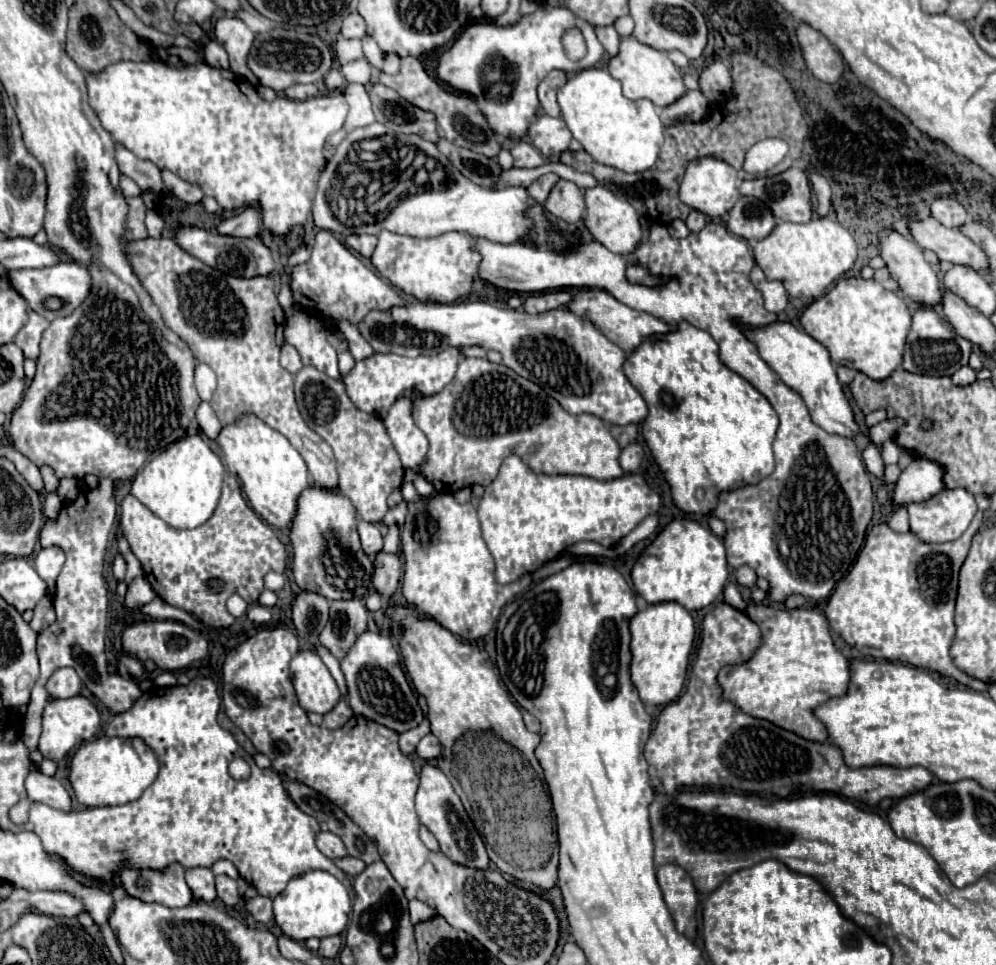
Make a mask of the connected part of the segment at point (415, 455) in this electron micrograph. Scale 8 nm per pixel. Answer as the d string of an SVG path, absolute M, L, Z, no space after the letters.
M396 399L384 417L384 425L402 459L402 465L406 469L416 469L428 453L428 439L412 419L412 399Z

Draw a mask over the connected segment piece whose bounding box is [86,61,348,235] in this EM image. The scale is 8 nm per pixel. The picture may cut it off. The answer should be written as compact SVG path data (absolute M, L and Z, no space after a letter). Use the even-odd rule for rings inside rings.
M120 61L116 65L108 65L102 73L98 75L88 75L86 77L88 83L88 95L90 95L90 105L96 111L102 127L106 131L112 133L112 137L128 147L136 157L140 159L148 159L152 161L158 169L168 169L172 173L176 173L178 177L196 183L198 187L202 187L204 195L214 197L218 201L218 205L222 209L242 209L242 207L250 207L250 205L260 205L262 209L262 217L264 217L264 227L272 233L272 235L286 235L292 227L296 225L304 225L310 211L312 211L312 201L316 195L316 185L318 185L318 177L326 165L326 155L324 155L324 143L326 139L336 133L342 125L344 119L348 115L348 103L344 99L342 93L330 93L330 95L316 95L312 99L304 99L304 101L294 101L288 99L284 95L276 97L274 101L266 101L262 99L262 95L256 93L256 89L240 75L232 73L232 71L224 71L224 69L216 69L210 67L208 63L198 63L198 65L184 65L184 67L170 67L166 63L134 63L134 61Z

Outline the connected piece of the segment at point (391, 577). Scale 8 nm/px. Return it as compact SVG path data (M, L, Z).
M390 553L376 555L372 583L382 599L390 599L396 593L398 581L400 581L400 567L402 567L402 563L400 563L398 555L390 555Z

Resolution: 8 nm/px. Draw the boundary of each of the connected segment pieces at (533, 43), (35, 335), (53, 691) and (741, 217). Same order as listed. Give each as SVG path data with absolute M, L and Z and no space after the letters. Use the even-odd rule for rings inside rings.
M540 7L532 15L524 15L514 25L496 25L492 21L474 23L466 27L452 47L448 47L440 55L438 63L438 79L450 83L454 89L458 87L462 93L468 93L476 99L480 111L488 119L488 125L494 133L518 141L526 131L530 121L538 113L538 97L536 87L538 83L554 69L564 73L576 73L588 67L594 67L604 57L604 47L594 35L594 27L576 19L564 7ZM570 29L580 29L586 41L586 57L580 61L568 59L564 51L562 37Z
M30 311L28 315L30 315L28 323L18 331L14 343L22 349L26 359L36 359L38 357L38 343L40 343L42 331L50 325L50 321L46 321L42 315L38 315L34 311Z
M72 667L59 669L46 683L46 691L50 693L50 697L58 697L58 699L78 695L80 687L82 687L82 681Z
M740 197L736 205L730 209L726 221L728 231L746 241L758 241L768 237L774 225L776 219L772 211L762 201L752 197Z

